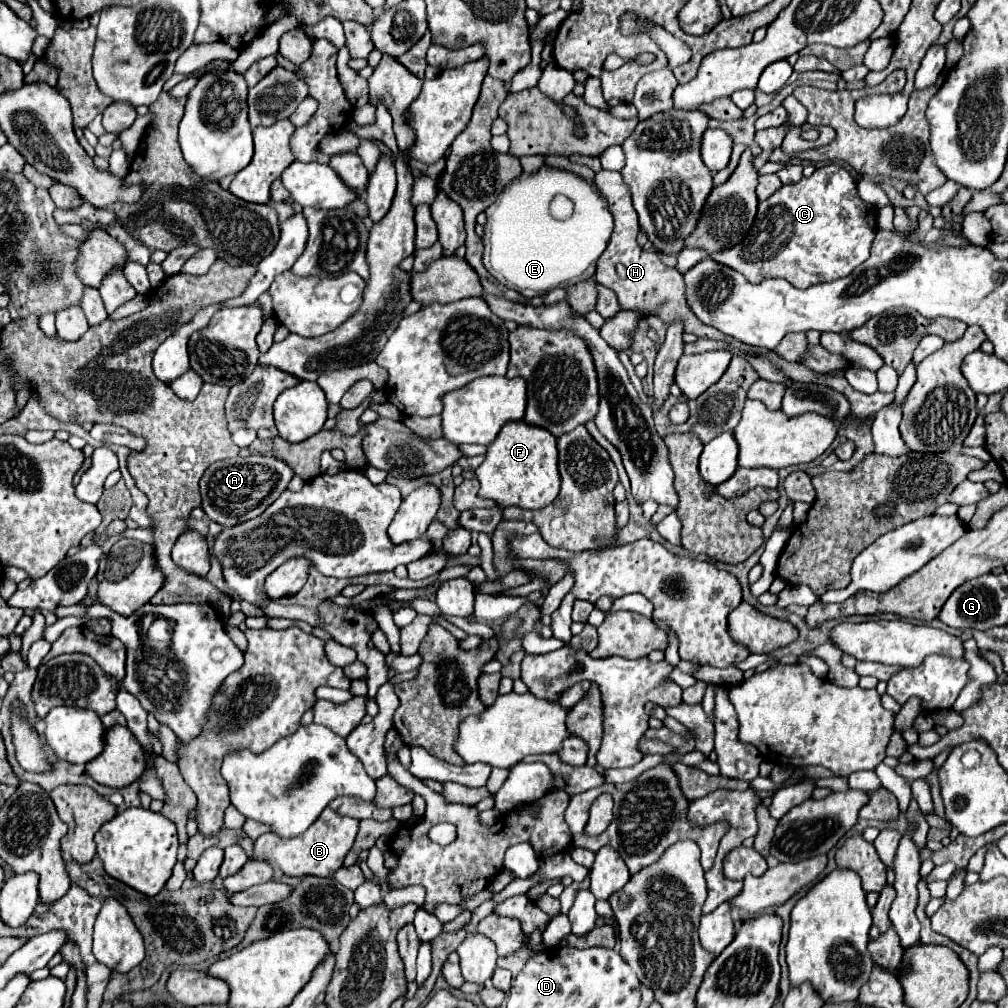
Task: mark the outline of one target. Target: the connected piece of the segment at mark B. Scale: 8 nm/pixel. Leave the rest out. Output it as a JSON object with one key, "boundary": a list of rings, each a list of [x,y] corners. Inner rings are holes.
{"boundary":[[[324,808],[324,812],[316,818],[316,824],[312,824],[304,834],[292,838],[292,840],[280,840],[274,832],[266,832],[258,836],[254,842],[254,860],[266,860],[270,864],[276,864],[286,876],[332,876],[336,868],[342,866],[344,856],[348,854],[354,838],[358,832],[358,820],[348,816],[338,816],[330,808]]]}

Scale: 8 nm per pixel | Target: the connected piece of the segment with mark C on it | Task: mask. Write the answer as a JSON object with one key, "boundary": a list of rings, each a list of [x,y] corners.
{"boundary":[[[828,164],[828,166],[816,168],[816,172],[814,172],[810,178],[802,178],[802,180],[796,182],[796,184],[786,184],[786,186],[782,186],[778,192],[774,192],[770,198],[762,200],[762,202],[758,204],[758,216],[756,216],[756,220],[754,220],[754,224],[752,224],[748,236],[746,236],[740,244],[736,244],[734,248],[724,250],[724,252],[718,252],[712,260],[720,262],[720,264],[726,264],[726,266],[730,266],[730,268],[734,268],[734,270],[738,270],[740,274],[744,274],[744,278],[746,278],[748,282],[762,282],[762,280],[768,280],[768,278],[784,278],[784,280],[788,280],[790,284],[794,284],[796,288],[808,288],[808,286],[812,286],[812,284],[816,284],[816,282],[834,282],[834,280],[838,280],[838,278],[844,278],[844,276],[848,276],[856,266],[860,266],[864,260],[868,260],[874,234],[876,234],[876,208],[872,208],[870,204],[864,204],[864,202],[858,198],[858,194],[856,194],[856,180],[850,176],[850,172],[848,172],[846,168],[842,168],[840,164]]]}

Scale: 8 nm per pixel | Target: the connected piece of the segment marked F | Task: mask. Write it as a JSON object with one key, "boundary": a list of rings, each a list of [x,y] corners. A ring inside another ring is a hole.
{"boundary":[[[516,420],[504,424],[496,440],[488,444],[486,458],[478,466],[476,476],[480,480],[480,496],[492,498],[498,506],[520,506],[520,508],[544,508],[560,492],[560,474],[558,474],[558,450],[556,436],[542,426]]]}

